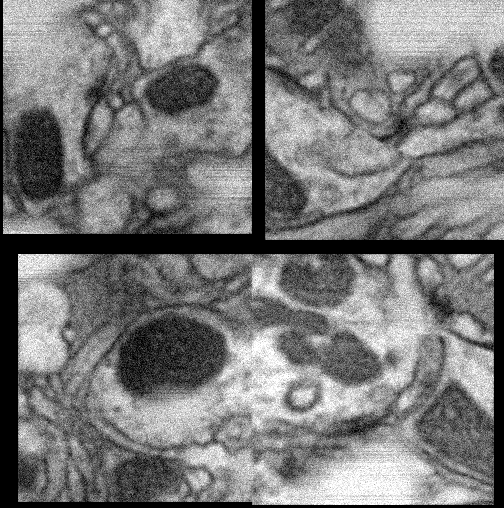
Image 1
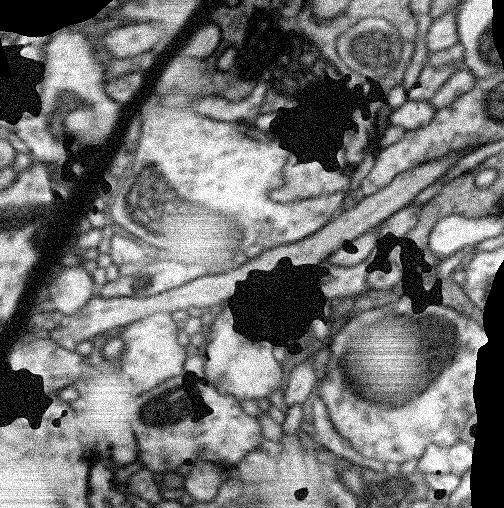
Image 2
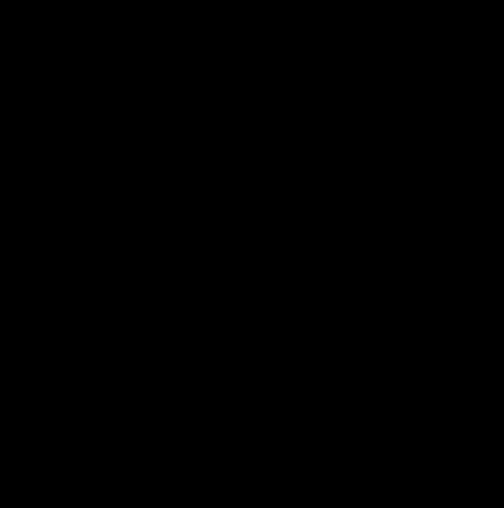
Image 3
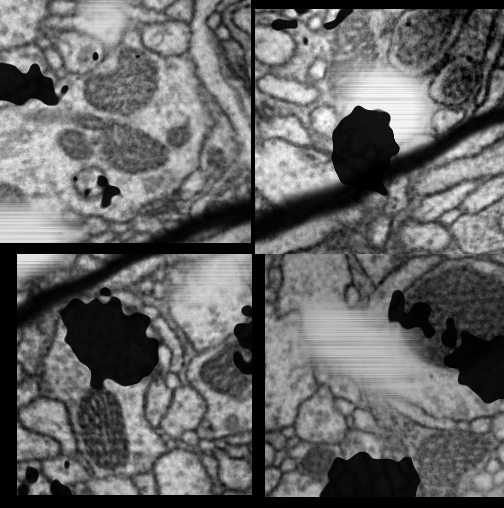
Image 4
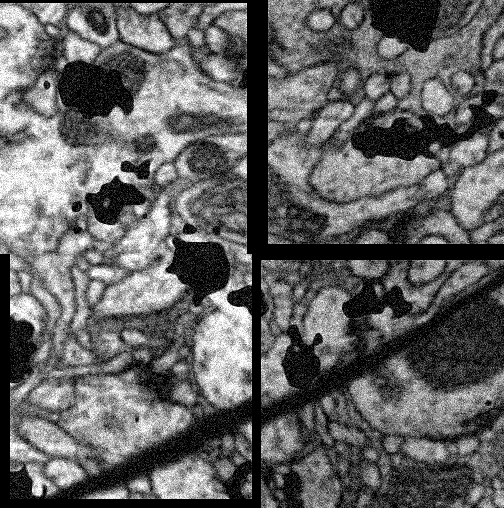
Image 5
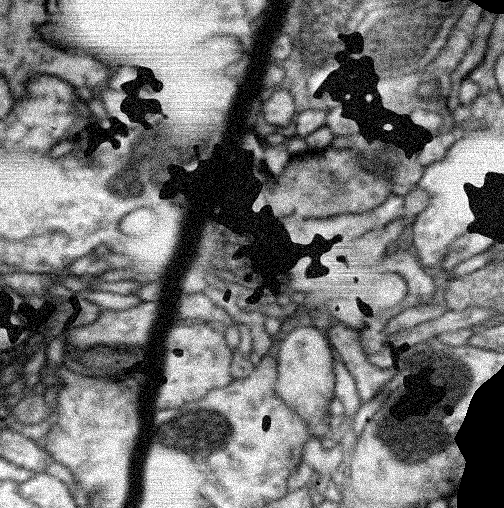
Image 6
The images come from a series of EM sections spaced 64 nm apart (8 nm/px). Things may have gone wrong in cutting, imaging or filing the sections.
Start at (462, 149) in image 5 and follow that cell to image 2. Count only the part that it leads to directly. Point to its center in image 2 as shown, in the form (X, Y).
(413, 115)

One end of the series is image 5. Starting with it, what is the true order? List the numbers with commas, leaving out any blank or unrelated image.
5, 6, 4, 1, 2

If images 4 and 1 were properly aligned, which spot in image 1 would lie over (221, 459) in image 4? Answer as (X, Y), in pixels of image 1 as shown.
(154, 181)

